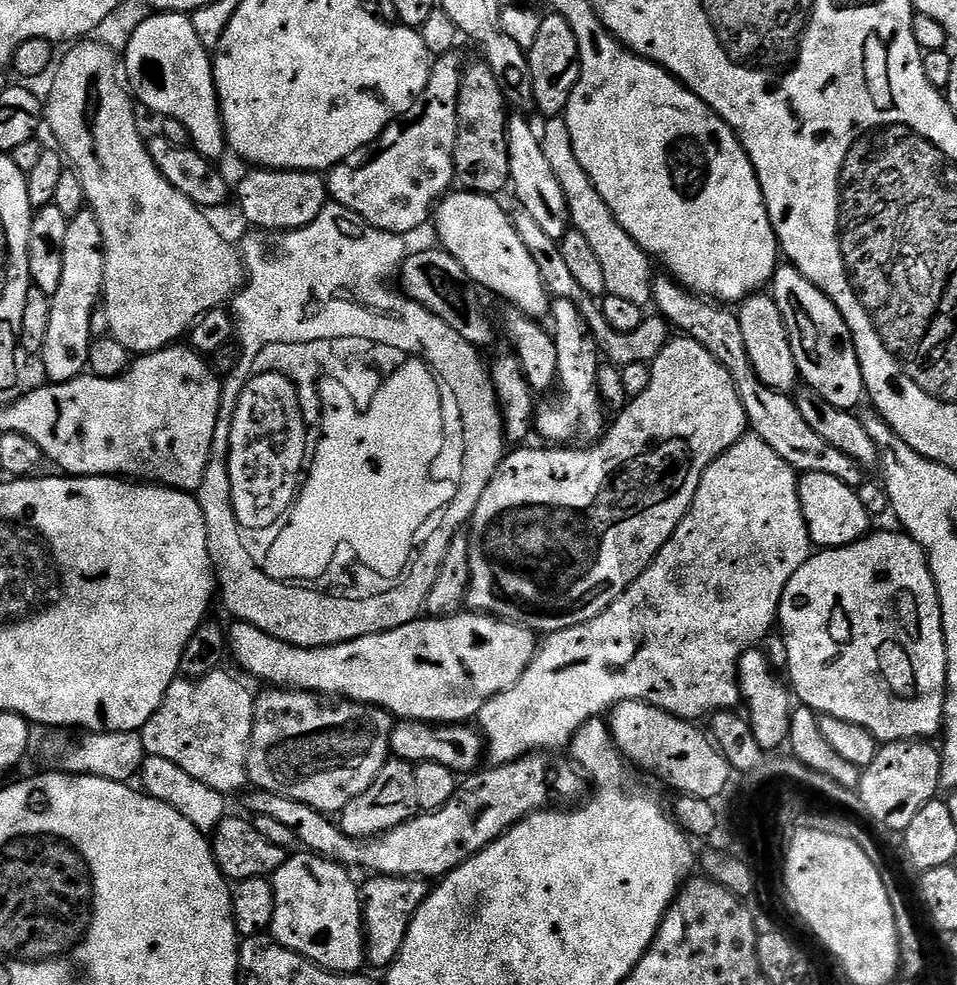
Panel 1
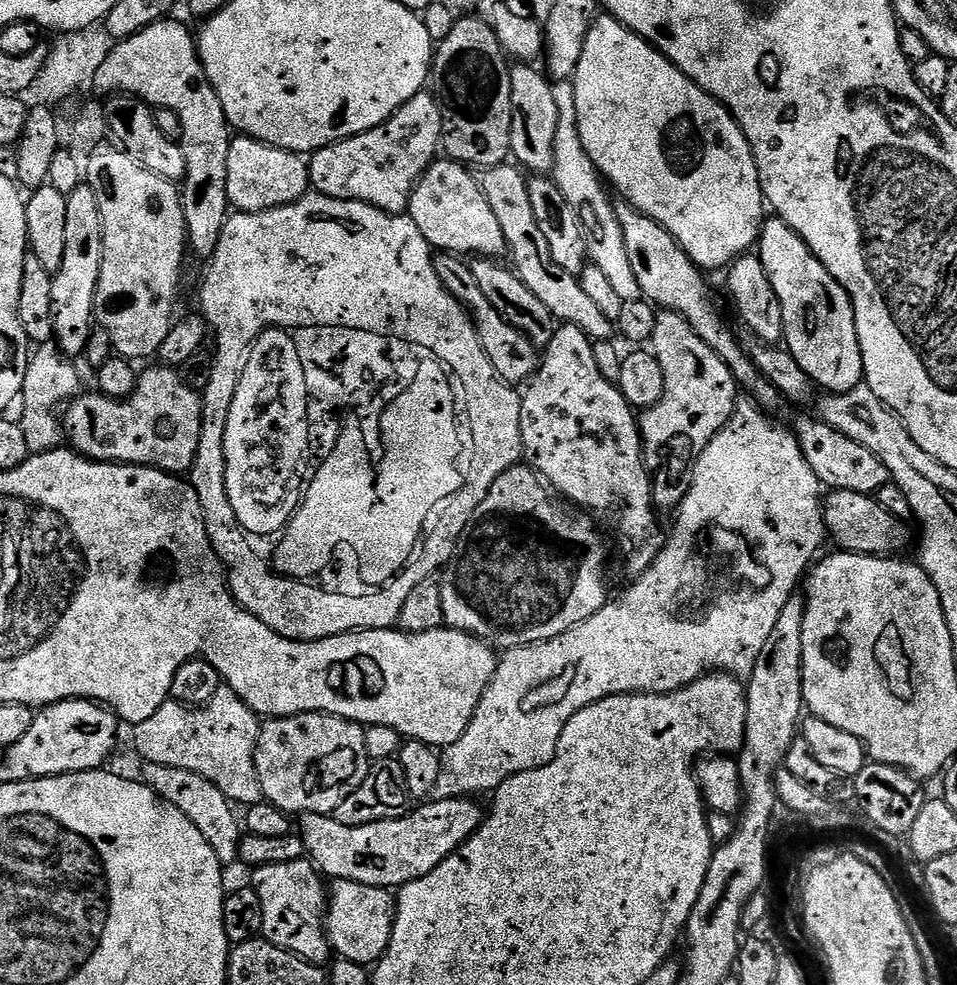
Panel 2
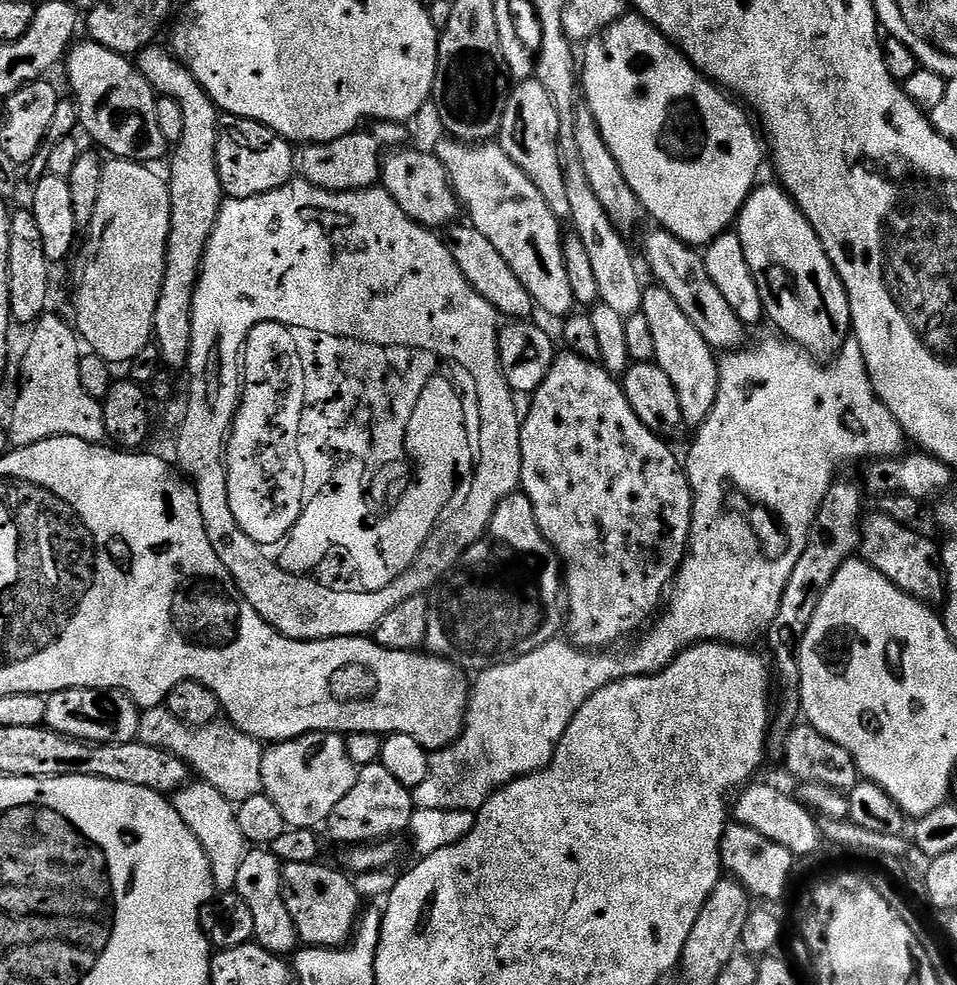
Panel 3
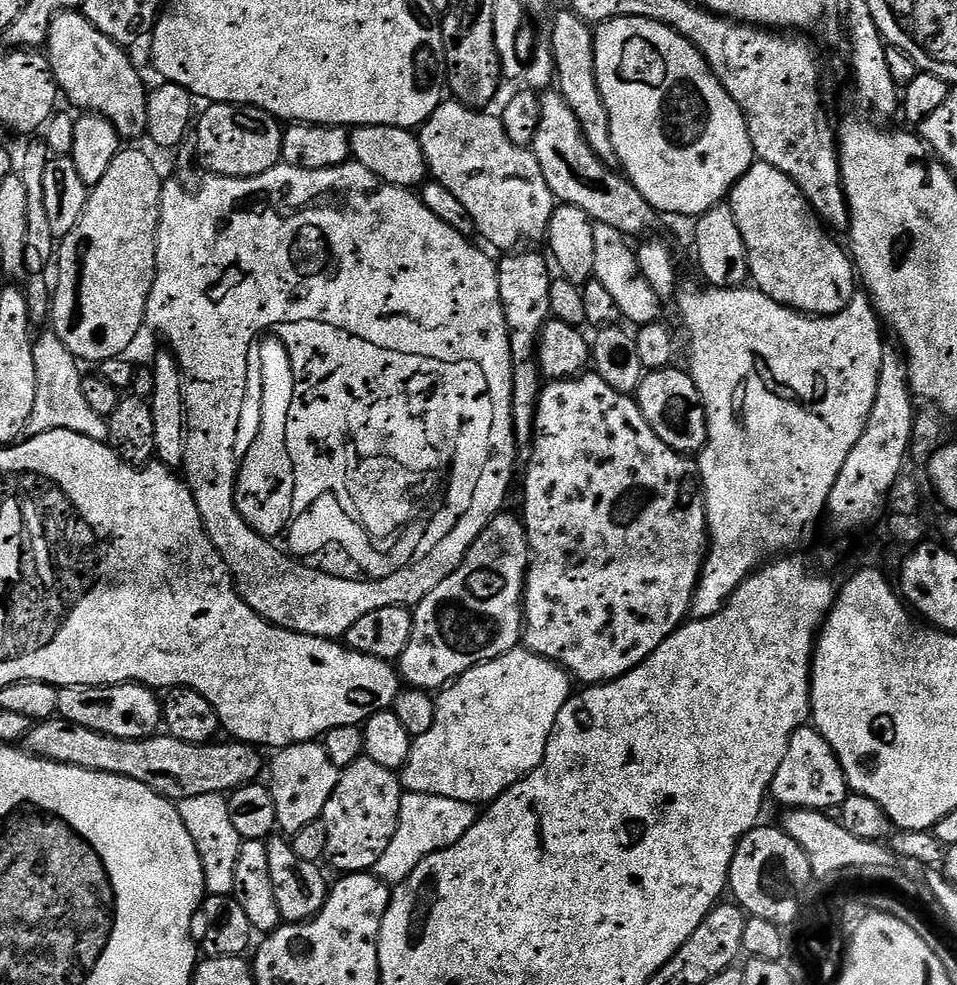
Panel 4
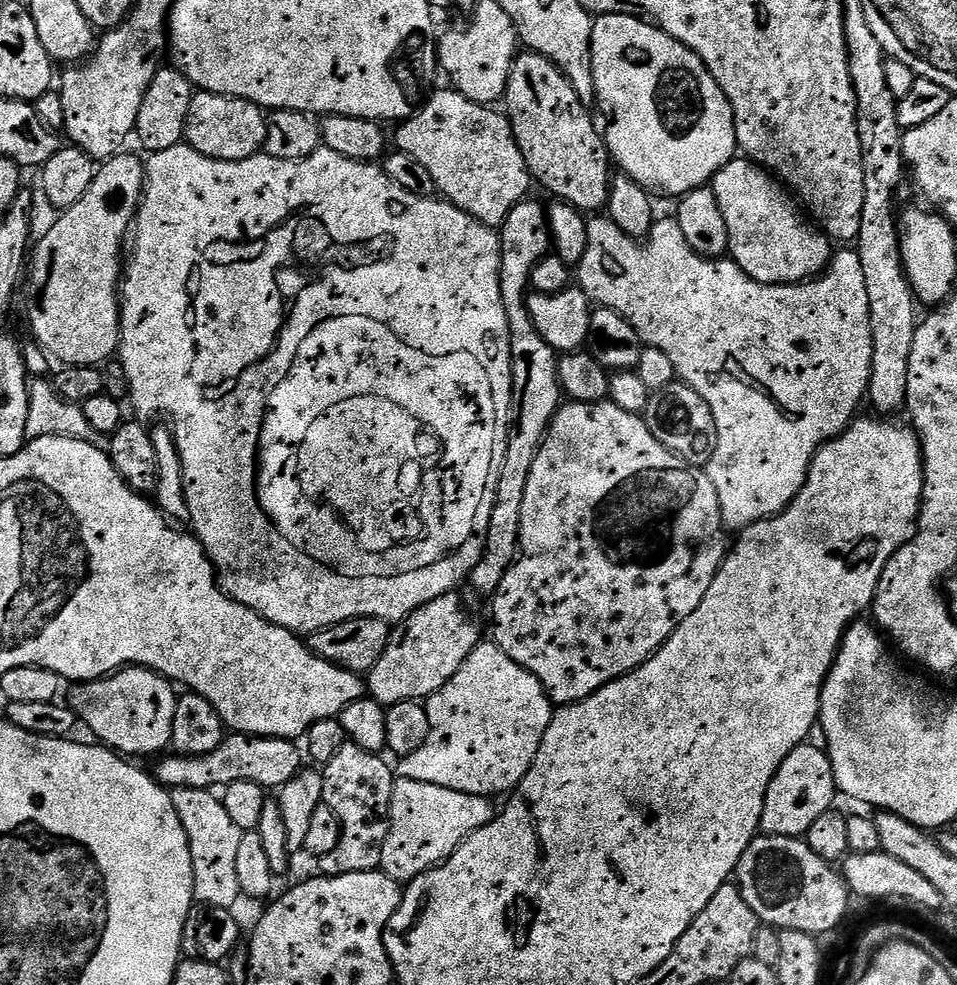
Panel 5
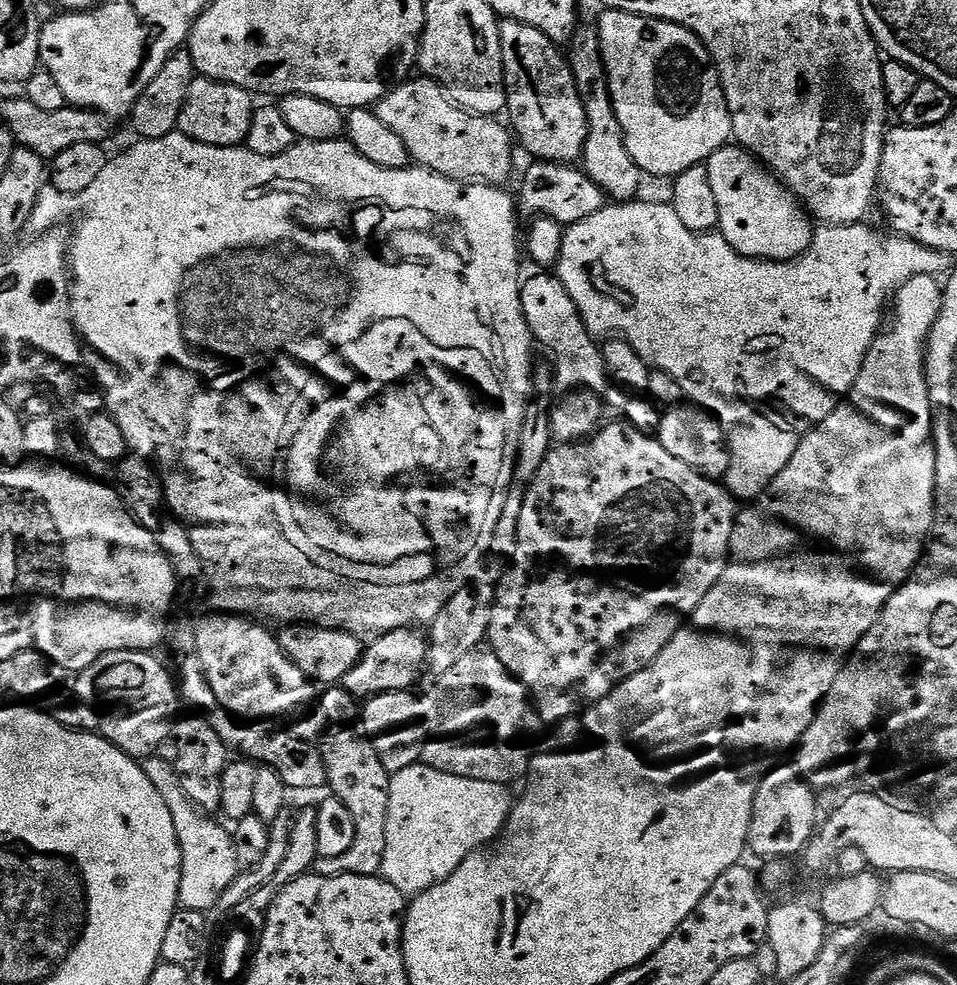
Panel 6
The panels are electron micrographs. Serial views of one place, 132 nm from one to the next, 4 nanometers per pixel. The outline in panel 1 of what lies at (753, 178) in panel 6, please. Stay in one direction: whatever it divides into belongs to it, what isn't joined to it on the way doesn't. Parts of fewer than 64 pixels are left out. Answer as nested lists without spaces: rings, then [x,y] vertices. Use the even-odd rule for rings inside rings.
[[[791,266],[777,267],[772,275],[770,295],[784,315],[800,380],[822,394],[822,398],[833,406],[859,409],[860,399],[866,396],[864,375],[852,341],[852,332],[846,326],[838,306],[834,306],[834,302],[825,292],[818,290],[814,282]]]

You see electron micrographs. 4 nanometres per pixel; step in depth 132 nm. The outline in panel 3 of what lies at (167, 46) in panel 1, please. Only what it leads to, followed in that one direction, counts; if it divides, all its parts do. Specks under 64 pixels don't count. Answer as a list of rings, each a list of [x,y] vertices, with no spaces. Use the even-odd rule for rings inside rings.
[[[149,46],[144,49],[138,60],[138,67],[160,96],[169,96],[178,101],[182,106],[186,126],[182,129],[182,138],[176,143],[170,156],[172,176],[167,177],[167,182],[172,195],[172,229],[168,235],[164,281],[158,294],[158,306],[154,310],[152,330],[163,367],[168,370],[184,370],[188,367],[188,355],[192,345],[194,290],[200,277],[208,239],[216,225],[220,206],[226,199],[218,178],[216,161],[221,113],[186,65],[181,64],[167,47],[156,47]]]

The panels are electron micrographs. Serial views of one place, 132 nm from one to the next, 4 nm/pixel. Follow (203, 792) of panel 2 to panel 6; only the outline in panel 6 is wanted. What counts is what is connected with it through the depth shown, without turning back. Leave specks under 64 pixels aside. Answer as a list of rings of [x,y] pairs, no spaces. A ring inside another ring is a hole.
[[[163,755],[147,757],[142,767],[146,778],[157,788],[158,794],[166,802],[170,810],[170,818],[174,818],[174,830],[178,834],[178,846],[182,850],[182,870],[180,871],[179,907],[189,912],[211,913],[216,907],[218,898],[226,894],[226,888],[236,881],[242,869],[238,862],[238,854],[234,850],[232,833],[205,814],[192,803],[192,799],[182,790],[182,782],[178,778],[175,767],[163,760]]]

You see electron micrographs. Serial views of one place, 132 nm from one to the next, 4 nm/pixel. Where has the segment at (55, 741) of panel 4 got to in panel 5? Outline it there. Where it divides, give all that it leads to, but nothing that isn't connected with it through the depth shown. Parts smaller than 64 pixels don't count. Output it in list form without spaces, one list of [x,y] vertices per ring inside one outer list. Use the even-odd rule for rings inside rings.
[[[225,735],[218,750],[205,756],[168,754],[154,771],[154,779],[163,788],[207,788],[220,790],[234,782],[254,782],[265,790],[278,790],[302,771],[302,748],[299,743],[282,736]]]

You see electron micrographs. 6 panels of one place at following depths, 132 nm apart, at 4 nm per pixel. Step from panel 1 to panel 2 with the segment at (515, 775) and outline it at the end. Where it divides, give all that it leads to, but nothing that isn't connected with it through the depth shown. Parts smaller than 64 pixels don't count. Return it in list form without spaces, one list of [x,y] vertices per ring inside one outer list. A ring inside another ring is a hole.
[[[472,798],[433,799],[413,807],[399,820],[370,822],[366,826],[342,826],[335,815],[305,812],[299,817],[300,824],[298,820],[298,834],[304,839],[307,859],[325,877],[399,890],[418,878],[426,878],[430,870],[446,862],[479,830],[486,812],[476,803]]]

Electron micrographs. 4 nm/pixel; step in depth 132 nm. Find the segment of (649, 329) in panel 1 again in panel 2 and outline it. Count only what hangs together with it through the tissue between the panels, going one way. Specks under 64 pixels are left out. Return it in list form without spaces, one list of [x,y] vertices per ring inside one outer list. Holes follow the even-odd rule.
[[[508,167],[487,169],[482,176],[482,187],[490,202],[490,210],[494,210],[498,218],[498,226],[502,226],[502,234],[508,243],[507,255],[512,256],[511,267],[520,281],[538,297],[538,302],[542,302],[542,306],[550,310],[553,320],[560,324],[578,326],[578,330],[582,330],[593,342],[612,340],[613,321],[608,320],[602,310],[598,310],[596,303],[590,302],[590,297],[586,295],[586,290],[582,290],[579,279],[566,274],[566,270],[562,270],[562,266],[554,262],[550,246],[546,243],[542,230],[538,230],[538,222],[534,222],[534,209],[530,206],[525,173],[519,167]]]

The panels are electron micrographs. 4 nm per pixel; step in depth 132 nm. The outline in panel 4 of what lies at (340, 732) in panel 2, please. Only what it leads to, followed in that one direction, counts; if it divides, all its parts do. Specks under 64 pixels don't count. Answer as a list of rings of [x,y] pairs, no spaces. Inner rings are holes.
[[[320,742],[292,744],[289,748],[279,749],[273,756],[276,757],[270,760],[270,787],[276,807],[276,823],[281,833],[291,834],[323,817],[326,802],[330,802],[330,794],[334,794],[334,786],[340,781],[341,769],[330,762],[330,754],[326,754]]]

